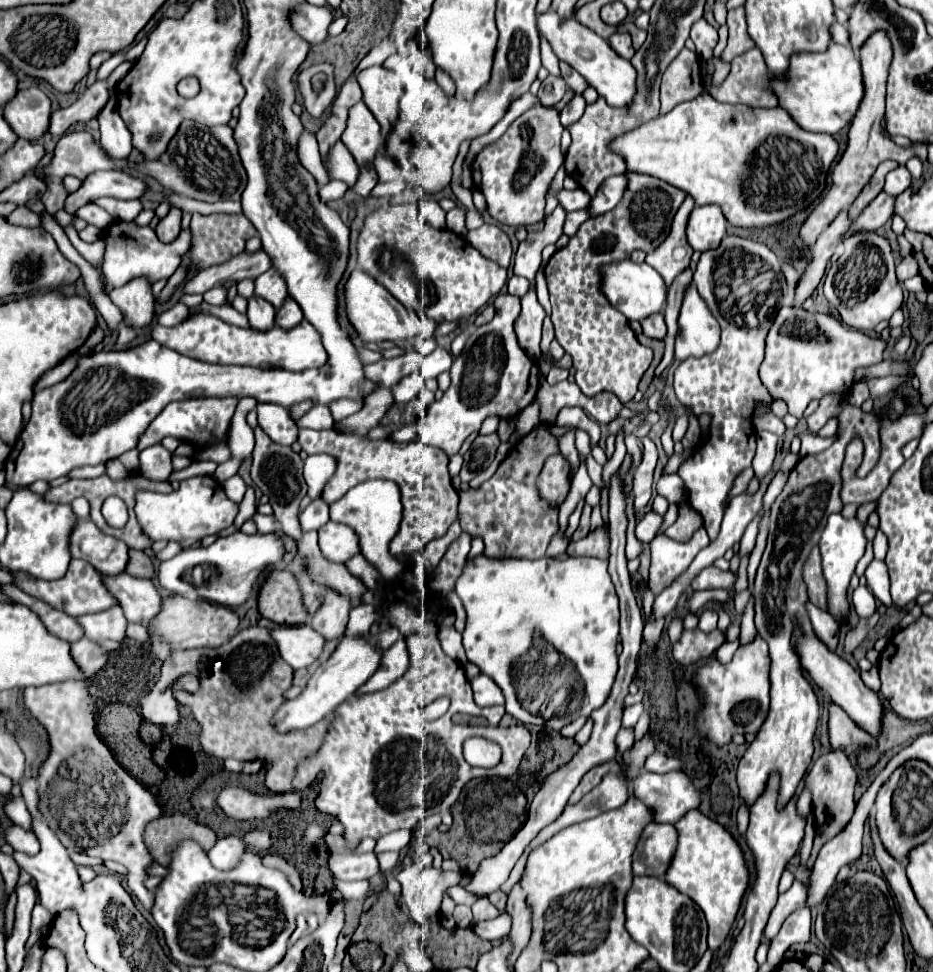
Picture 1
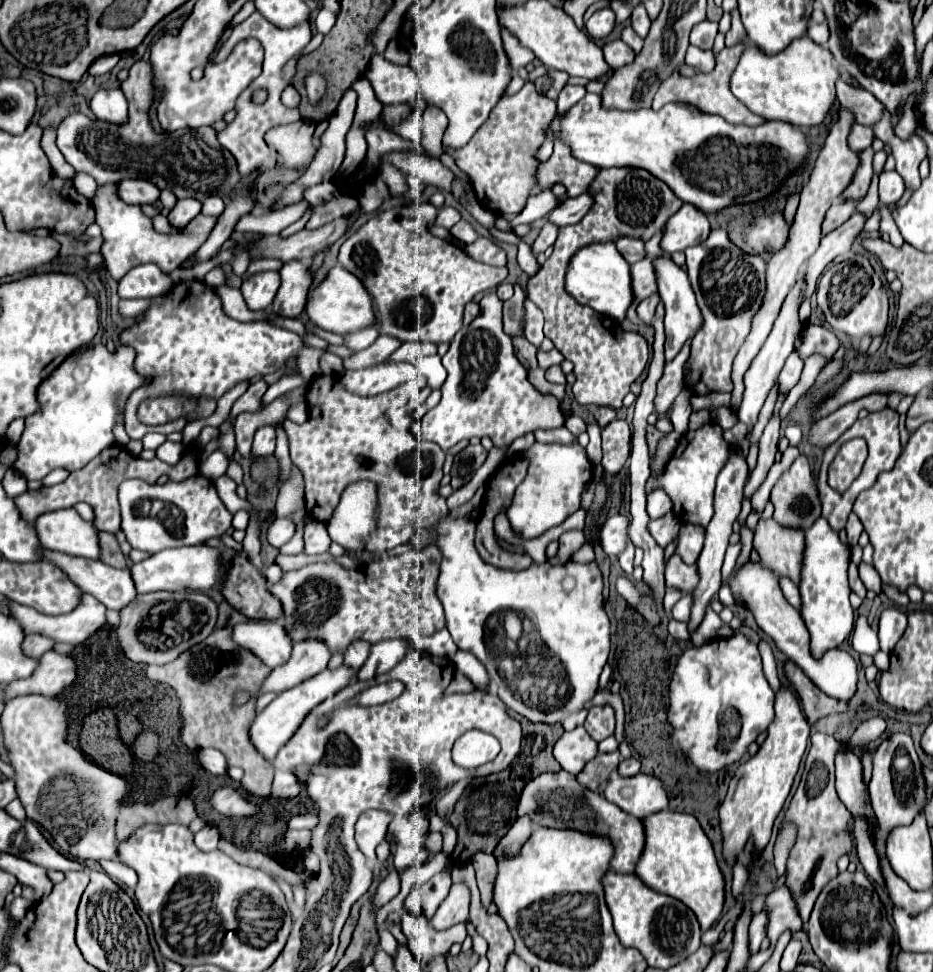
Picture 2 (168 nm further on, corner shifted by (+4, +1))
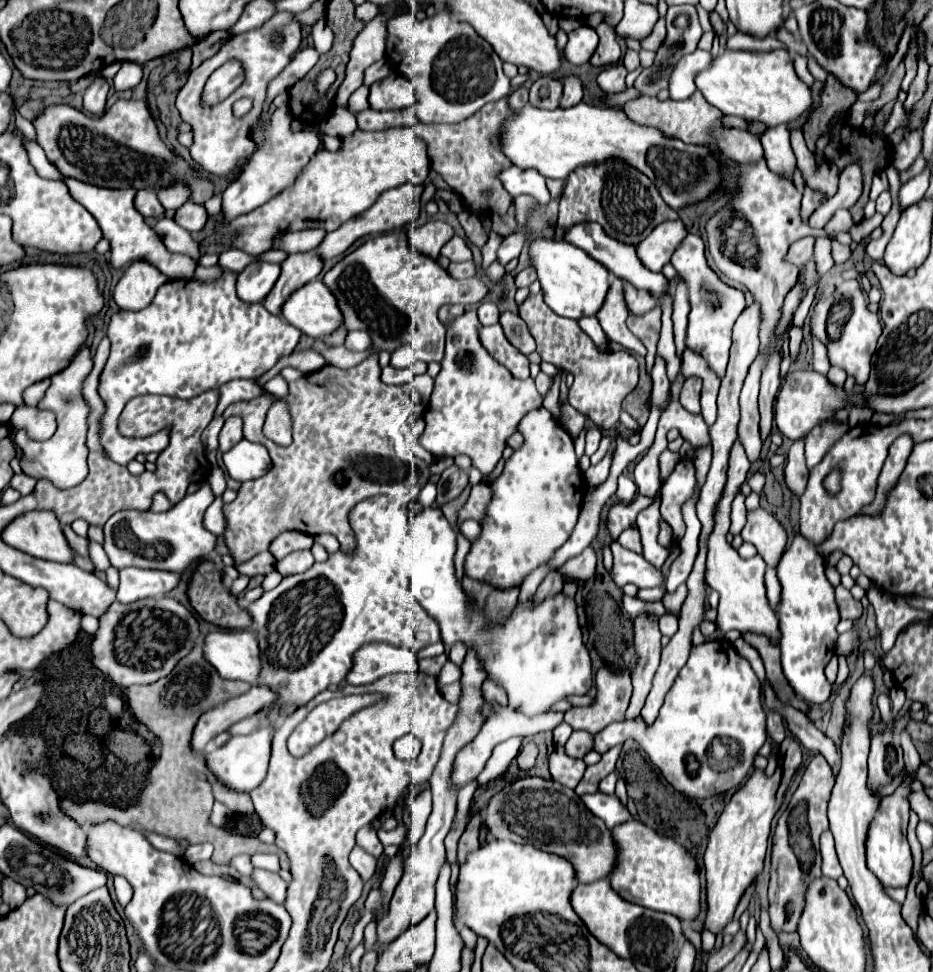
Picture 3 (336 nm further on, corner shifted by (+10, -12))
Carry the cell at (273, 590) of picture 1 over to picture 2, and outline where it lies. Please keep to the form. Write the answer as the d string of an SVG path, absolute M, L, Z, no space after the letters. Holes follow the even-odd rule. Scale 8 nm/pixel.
M234 556L220 586L224 600L246 618L276 620L282 614L280 602L268 592L268 582L246 556Z

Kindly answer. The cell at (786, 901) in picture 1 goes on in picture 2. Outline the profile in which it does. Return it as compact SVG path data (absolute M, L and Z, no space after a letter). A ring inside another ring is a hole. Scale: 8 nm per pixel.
M764 912L752 916L750 928L748 928L748 948L750 948L750 954L756 954L760 950L760 944L766 938L766 924L768 924L768 918L766 918Z

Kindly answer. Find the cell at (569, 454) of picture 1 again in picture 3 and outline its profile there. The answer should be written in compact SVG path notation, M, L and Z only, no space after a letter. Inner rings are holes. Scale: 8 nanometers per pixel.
M466 311L446 327L446 353L424 415L426 429L420 437L420 445L434 457L468 455L472 465L478 467L482 475L488 475L502 459L506 441L518 431L522 417L542 407L542 397L534 387L534 379L522 381L512 377L512 373L484 349L478 335L480 327L482 323L476 311Z

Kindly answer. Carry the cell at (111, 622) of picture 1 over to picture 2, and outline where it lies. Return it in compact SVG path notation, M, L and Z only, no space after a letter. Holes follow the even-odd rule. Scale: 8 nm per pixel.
M82 594L80 604L70 614L60 614L60 616L46 616L16 602L8 602L8 610L10 610L10 616L20 622L20 626L24 628L24 634L46 634L46 638L52 638L56 644L60 642L82 644L90 634L94 634L98 628L106 624L106 616L104 616L106 606L102 606L102 602L98 602L90 594Z

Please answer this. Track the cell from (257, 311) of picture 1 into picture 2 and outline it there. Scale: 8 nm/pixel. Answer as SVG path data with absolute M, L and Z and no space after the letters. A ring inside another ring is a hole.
M268 270L246 278L240 290L250 310L264 310L272 304L278 286L280 286L280 274Z

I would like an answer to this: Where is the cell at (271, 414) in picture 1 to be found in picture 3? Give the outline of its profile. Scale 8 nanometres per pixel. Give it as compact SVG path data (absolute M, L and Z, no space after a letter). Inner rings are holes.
M242 439L228 453L224 453L224 465L228 469L228 475L242 483L264 475L264 471L270 467L270 457L264 445Z

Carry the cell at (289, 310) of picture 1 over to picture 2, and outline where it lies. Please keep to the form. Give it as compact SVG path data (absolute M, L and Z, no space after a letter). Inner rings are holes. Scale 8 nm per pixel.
M294 260L294 262L286 262L282 266L280 276L282 276L282 284L276 292L272 308L276 314L294 318L294 316L302 314L302 310L306 306L308 290L312 286L312 272L310 272L310 266Z

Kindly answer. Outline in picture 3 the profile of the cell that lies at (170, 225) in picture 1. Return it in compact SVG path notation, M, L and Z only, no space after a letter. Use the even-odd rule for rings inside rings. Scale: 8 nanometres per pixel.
M184 203L178 211L176 211L176 217L174 217L174 221L182 227L182 229L186 229L186 231L200 231L202 227L204 227L204 223L206 223L206 219L208 219L208 215L206 215L206 209L204 207L196 207L196 203Z

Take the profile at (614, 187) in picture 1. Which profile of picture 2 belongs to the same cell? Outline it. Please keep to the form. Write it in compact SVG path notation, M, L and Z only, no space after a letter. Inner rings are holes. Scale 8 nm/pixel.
M588 192L586 194L580 194L578 198L568 198L566 202L562 202L560 206L556 206L548 214L548 222L556 224L556 226L576 224L590 210L590 204L592 204L592 196Z

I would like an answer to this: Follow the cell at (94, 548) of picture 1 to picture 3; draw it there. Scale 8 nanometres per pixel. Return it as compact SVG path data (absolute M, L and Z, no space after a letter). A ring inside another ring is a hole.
M52 511L20 515L20 519L14 519L4 529L2 539L14 549L38 559L58 563L74 561L74 551L70 549L64 529Z

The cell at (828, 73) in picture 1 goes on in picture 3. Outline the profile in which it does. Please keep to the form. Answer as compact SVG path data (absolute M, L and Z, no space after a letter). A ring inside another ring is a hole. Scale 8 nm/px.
M786 49L768 53L750 51L724 51L712 61L712 65L698 73L696 87L704 99L718 107L724 115L736 115L746 121L758 121L766 127L796 123L804 113L812 109L810 87L796 75L794 59Z

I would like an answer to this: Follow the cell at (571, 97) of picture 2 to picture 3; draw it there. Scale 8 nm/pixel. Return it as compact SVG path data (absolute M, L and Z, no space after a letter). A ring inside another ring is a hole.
M566 77L560 107L574 107L580 101L582 101L582 83L576 77Z

